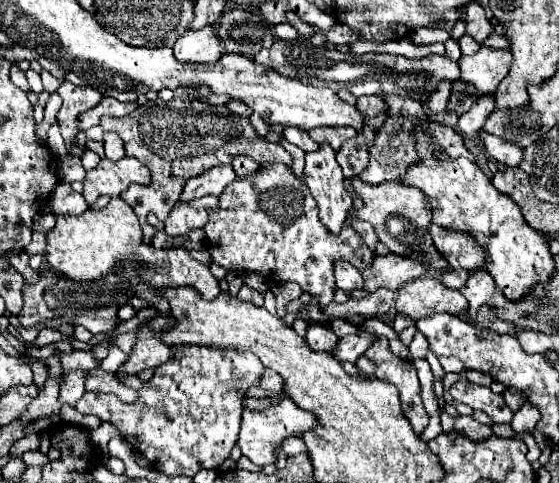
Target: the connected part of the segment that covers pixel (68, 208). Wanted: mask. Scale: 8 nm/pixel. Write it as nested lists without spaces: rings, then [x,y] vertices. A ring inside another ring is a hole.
[[[59,183],[51,195],[51,207],[55,215],[81,215],[89,205],[81,193],[71,189],[69,183]]]

